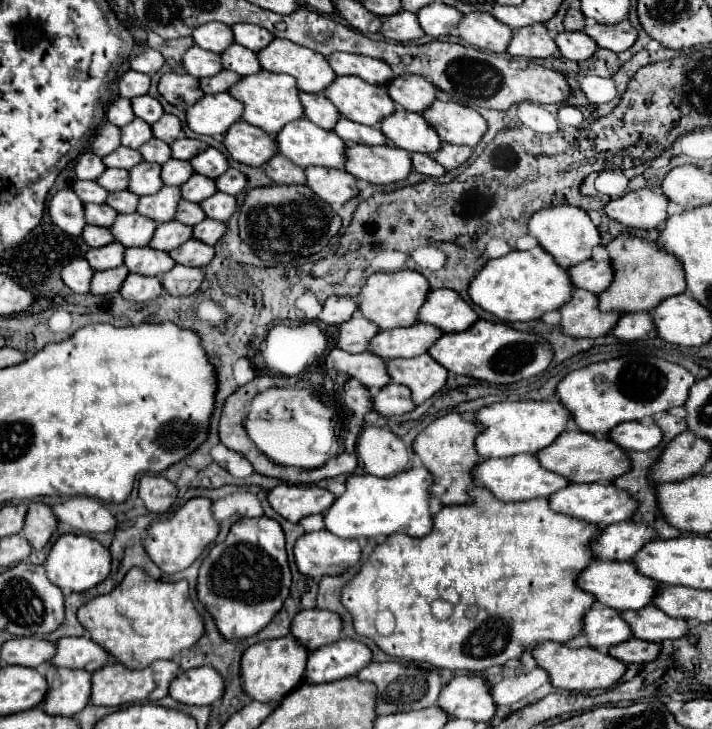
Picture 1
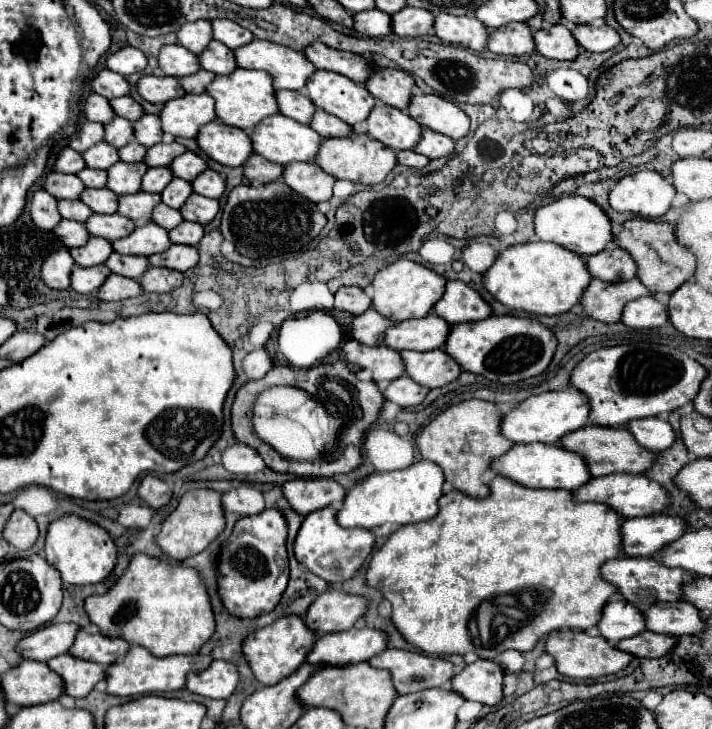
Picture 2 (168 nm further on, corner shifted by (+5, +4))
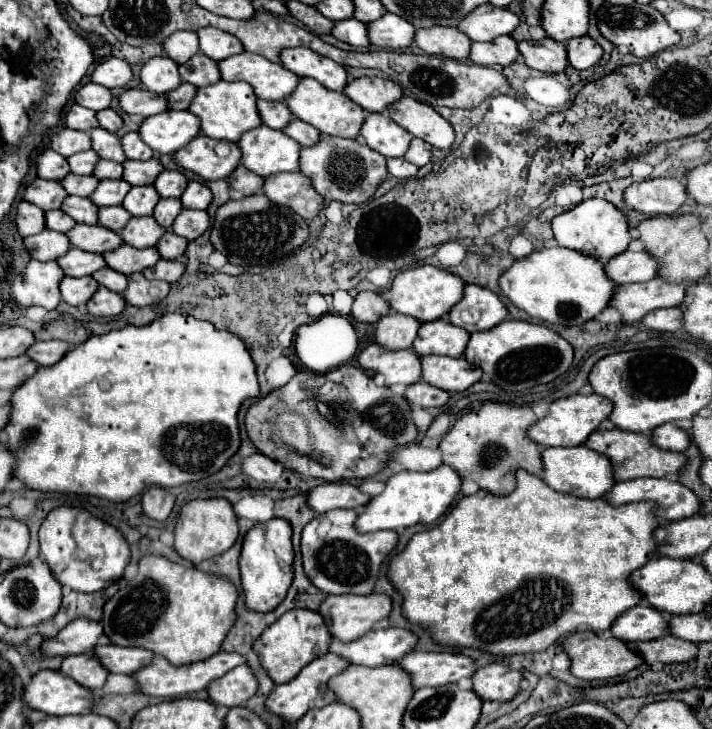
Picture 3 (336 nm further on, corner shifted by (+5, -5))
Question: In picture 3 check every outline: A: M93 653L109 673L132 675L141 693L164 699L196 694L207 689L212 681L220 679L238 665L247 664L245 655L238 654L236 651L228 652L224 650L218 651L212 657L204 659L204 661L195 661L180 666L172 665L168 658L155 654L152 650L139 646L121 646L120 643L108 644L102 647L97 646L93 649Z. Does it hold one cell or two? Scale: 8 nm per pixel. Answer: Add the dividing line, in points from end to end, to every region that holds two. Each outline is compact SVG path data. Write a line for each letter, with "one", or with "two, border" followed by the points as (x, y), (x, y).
A: two, border (155, 654), (148, 664), (143, 666), (133, 676)

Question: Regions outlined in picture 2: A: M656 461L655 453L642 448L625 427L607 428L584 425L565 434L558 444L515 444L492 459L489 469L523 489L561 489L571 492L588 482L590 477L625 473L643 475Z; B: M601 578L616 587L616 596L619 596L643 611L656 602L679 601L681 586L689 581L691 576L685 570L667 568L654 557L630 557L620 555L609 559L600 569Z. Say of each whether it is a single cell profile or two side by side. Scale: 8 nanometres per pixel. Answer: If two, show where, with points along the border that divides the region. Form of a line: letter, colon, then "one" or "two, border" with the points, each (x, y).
A: two, border (558, 444), (565, 449), (577, 453), (583, 459), (591, 476)
B: one

